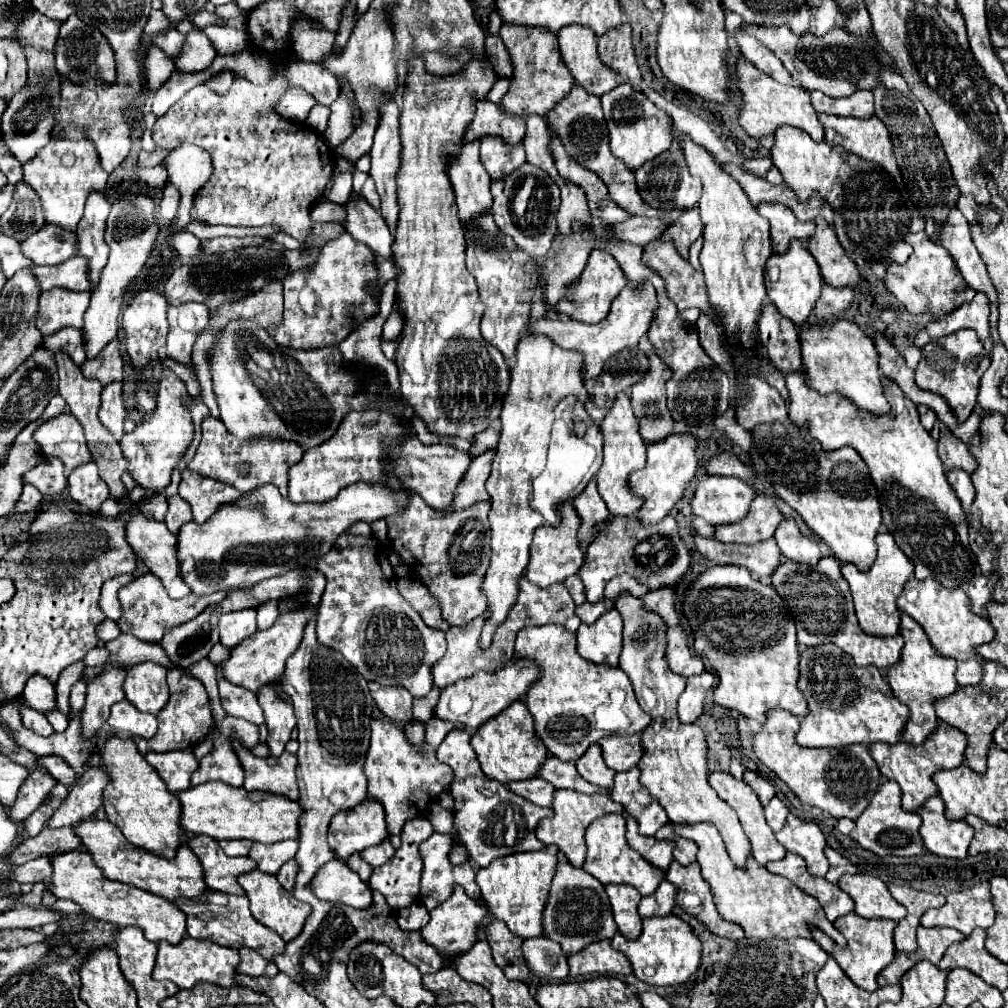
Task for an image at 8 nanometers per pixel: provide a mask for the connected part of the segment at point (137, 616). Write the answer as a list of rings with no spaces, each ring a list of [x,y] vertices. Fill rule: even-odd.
[[[146,573],[142,577],[136,577],[130,583],[126,583],[120,589],[118,597],[120,597],[120,605],[122,605],[124,613],[116,621],[116,625],[120,627],[122,633],[130,633],[130,635],[134,635],[146,643],[160,641],[160,637],[164,635],[166,629],[172,629],[194,619],[196,615],[200,615],[206,609],[206,605],[216,603],[216,595],[200,597],[194,593],[190,593],[188,597],[182,597],[182,599],[170,599],[168,593],[164,591],[164,587],[160,585],[160,579],[152,573]]]

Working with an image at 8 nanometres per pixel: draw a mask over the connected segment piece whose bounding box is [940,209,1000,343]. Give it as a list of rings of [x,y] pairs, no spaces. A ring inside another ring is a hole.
[[[958,209],[950,211],[950,219],[942,225],[942,235],[940,235],[940,245],[948,249],[952,255],[956,267],[960,269],[966,285],[972,291],[980,291],[988,297],[990,301],[990,337],[994,343],[998,343],[998,303],[996,303],[996,289],[992,281],[986,277],[984,263],[980,261],[980,255],[976,253],[974,241],[970,237],[968,221]]]

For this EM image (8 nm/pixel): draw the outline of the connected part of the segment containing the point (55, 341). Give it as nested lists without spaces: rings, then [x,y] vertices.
[[[62,329],[48,337],[44,337],[42,343],[44,349],[50,349],[52,353],[64,351],[76,365],[84,363],[84,347],[80,345],[80,331],[78,329]]]

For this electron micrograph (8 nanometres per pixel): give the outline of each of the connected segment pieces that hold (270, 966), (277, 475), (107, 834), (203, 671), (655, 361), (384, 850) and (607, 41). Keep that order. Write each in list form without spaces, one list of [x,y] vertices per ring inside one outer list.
[[[240,949],[240,957],[242,957],[242,961],[238,965],[238,973],[252,975],[252,977],[258,977],[258,975],[274,977],[278,973],[278,967],[274,965],[274,961],[264,959],[254,949]]]
[[[206,417],[202,421],[202,441],[196,449],[194,459],[188,463],[188,469],[192,473],[198,473],[202,477],[210,477],[222,483],[228,483],[236,487],[240,493],[250,493],[260,485],[272,483],[280,489],[280,493],[286,497],[288,487],[288,469],[302,459],[304,451],[300,445],[292,445],[292,441],[240,441],[224,429],[222,421],[216,417]]]
[[[106,819],[80,821],[74,827],[74,831],[80,837],[82,847],[90,853],[94,865],[100,867],[104,877],[108,877],[108,879],[132,883],[148,893],[168,899],[168,901],[174,901],[176,897],[188,897],[188,899],[200,897],[200,893],[204,893],[204,889],[206,889],[204,873],[198,863],[198,857],[192,853],[192,849],[186,843],[182,843],[176,849],[174,859],[164,859],[160,855],[154,855],[154,853],[140,849],[140,847],[132,845],[130,841],[126,841],[126,837],[120,833],[120,829],[116,829],[116,825],[112,825]]]
[[[204,659],[204,661],[198,661],[196,665],[192,665],[192,669],[184,669],[188,675],[200,679],[208,691],[208,697],[210,697],[210,705],[212,705],[212,715],[214,715],[214,721],[218,721],[220,717],[224,717],[224,709],[220,709],[220,699],[218,699],[218,685],[216,685],[216,667]]]
[[[652,351],[646,375],[632,385],[632,411],[640,423],[640,435],[648,443],[656,443],[672,433],[674,421],[666,407],[666,381],[672,369]]]
[[[384,839],[380,845],[374,845],[374,847],[368,847],[362,851],[362,857],[372,865],[372,867],[378,867],[378,865],[384,865],[394,853],[394,847],[388,839]]]
[[[622,25],[620,29],[612,29],[598,39],[598,55],[600,61],[612,71],[620,73],[624,81],[632,85],[632,89],[640,89],[642,75],[636,65],[630,25]]]

